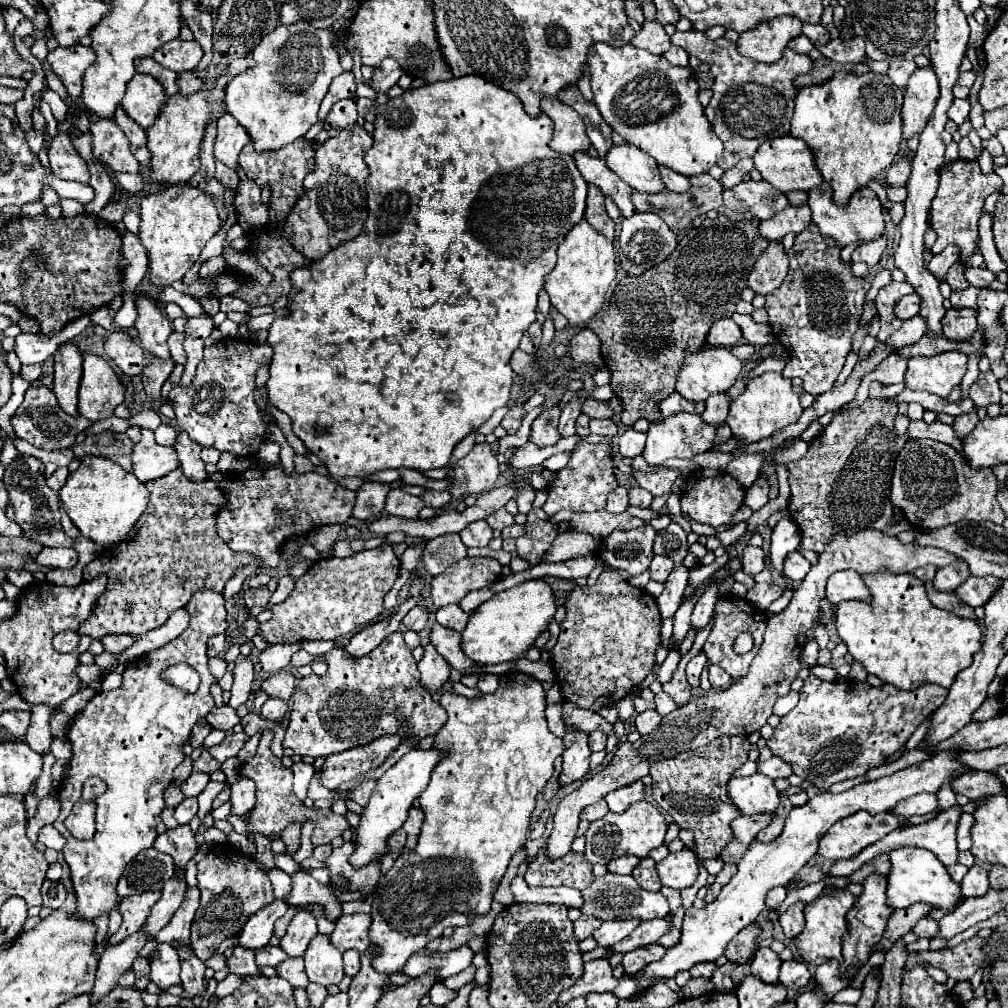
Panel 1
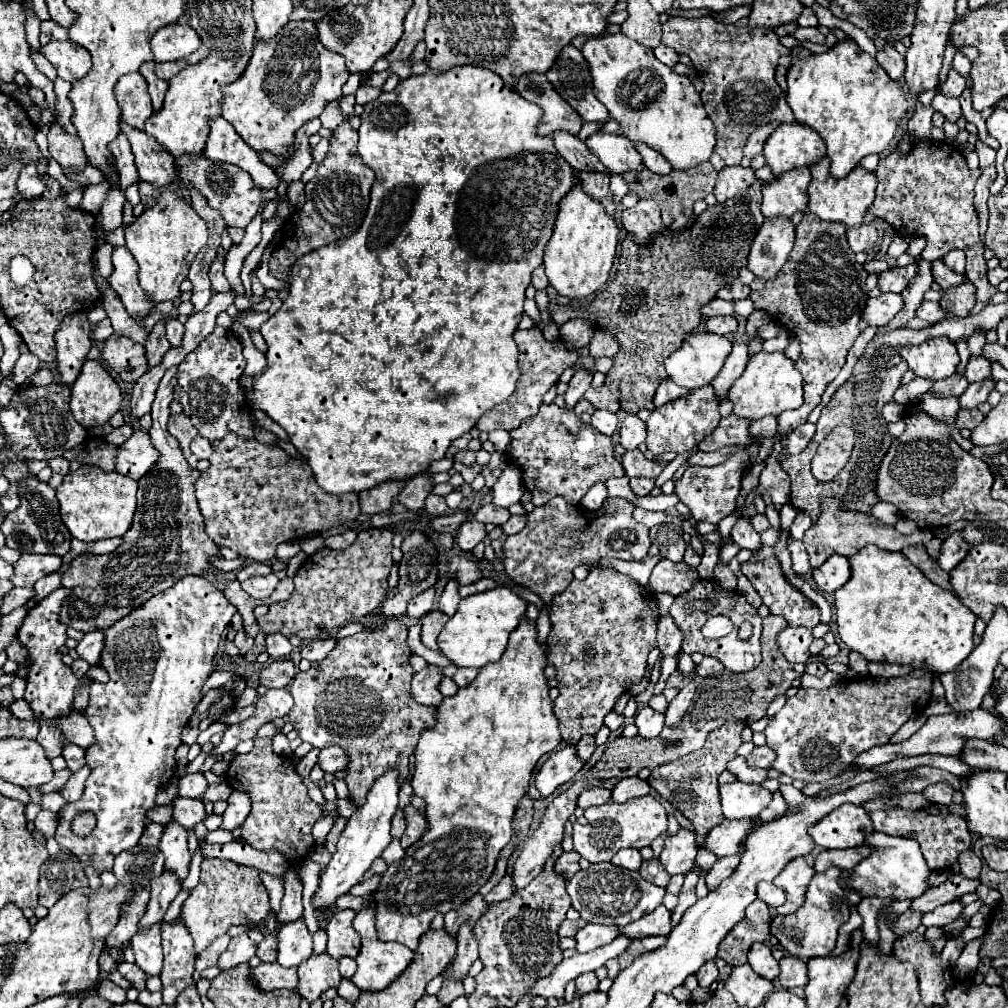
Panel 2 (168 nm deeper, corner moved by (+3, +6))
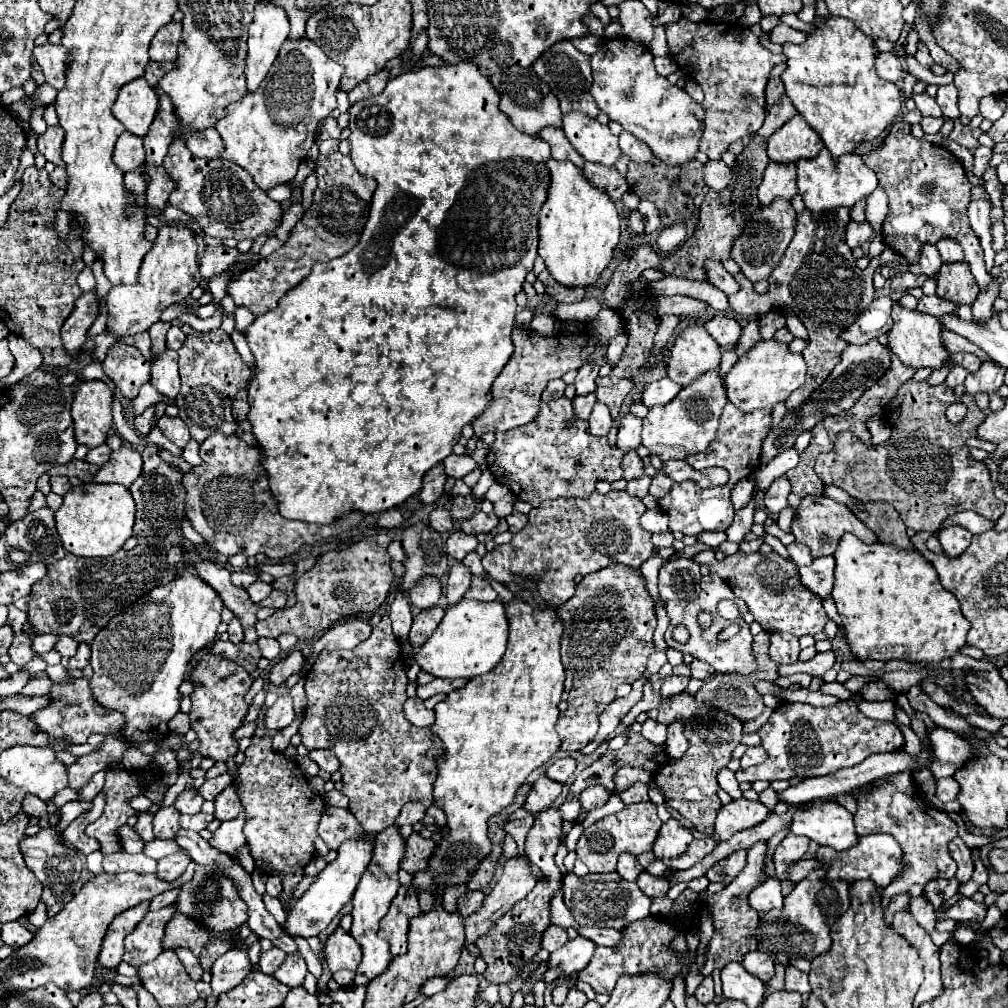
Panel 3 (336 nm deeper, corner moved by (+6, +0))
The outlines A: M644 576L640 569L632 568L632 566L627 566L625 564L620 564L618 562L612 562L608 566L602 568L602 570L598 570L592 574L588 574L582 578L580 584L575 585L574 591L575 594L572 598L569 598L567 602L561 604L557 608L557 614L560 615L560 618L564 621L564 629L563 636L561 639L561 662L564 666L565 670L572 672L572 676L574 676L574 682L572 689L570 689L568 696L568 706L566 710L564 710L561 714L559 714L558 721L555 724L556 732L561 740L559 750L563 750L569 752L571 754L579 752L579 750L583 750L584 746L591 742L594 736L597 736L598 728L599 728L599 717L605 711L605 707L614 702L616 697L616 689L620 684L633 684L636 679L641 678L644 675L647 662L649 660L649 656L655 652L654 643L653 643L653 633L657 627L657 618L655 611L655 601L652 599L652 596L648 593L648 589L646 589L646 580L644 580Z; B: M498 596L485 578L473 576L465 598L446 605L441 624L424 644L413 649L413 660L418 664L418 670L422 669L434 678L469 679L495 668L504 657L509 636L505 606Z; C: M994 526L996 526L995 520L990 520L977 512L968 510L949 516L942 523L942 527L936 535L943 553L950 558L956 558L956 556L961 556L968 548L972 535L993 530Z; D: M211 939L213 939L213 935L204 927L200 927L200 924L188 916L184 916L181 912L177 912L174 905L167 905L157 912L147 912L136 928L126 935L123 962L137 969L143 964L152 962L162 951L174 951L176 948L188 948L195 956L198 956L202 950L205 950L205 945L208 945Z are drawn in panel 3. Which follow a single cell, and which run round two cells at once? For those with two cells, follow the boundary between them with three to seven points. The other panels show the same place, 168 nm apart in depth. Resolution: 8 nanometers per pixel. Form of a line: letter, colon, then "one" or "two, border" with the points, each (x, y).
A: one
B: two, border (465, 598), (481, 601), (498, 599)
C: two, border (941, 528), (946, 524), (958, 524), (965, 527), (972, 534)
D: two, border (176, 912), (165, 924), (160, 943), (163, 950)

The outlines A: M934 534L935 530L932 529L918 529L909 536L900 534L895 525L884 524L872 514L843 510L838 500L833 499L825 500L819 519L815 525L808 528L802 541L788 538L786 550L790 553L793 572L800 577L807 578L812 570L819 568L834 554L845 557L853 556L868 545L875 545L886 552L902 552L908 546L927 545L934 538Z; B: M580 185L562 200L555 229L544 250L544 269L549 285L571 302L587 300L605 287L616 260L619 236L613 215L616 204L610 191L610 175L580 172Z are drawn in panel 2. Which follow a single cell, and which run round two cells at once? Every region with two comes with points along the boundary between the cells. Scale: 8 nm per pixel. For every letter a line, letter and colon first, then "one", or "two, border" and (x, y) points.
A: two, border (802, 540), (809, 565), (812, 569)
B: two, border (580, 185), (581, 189), (598, 201), (612, 217)

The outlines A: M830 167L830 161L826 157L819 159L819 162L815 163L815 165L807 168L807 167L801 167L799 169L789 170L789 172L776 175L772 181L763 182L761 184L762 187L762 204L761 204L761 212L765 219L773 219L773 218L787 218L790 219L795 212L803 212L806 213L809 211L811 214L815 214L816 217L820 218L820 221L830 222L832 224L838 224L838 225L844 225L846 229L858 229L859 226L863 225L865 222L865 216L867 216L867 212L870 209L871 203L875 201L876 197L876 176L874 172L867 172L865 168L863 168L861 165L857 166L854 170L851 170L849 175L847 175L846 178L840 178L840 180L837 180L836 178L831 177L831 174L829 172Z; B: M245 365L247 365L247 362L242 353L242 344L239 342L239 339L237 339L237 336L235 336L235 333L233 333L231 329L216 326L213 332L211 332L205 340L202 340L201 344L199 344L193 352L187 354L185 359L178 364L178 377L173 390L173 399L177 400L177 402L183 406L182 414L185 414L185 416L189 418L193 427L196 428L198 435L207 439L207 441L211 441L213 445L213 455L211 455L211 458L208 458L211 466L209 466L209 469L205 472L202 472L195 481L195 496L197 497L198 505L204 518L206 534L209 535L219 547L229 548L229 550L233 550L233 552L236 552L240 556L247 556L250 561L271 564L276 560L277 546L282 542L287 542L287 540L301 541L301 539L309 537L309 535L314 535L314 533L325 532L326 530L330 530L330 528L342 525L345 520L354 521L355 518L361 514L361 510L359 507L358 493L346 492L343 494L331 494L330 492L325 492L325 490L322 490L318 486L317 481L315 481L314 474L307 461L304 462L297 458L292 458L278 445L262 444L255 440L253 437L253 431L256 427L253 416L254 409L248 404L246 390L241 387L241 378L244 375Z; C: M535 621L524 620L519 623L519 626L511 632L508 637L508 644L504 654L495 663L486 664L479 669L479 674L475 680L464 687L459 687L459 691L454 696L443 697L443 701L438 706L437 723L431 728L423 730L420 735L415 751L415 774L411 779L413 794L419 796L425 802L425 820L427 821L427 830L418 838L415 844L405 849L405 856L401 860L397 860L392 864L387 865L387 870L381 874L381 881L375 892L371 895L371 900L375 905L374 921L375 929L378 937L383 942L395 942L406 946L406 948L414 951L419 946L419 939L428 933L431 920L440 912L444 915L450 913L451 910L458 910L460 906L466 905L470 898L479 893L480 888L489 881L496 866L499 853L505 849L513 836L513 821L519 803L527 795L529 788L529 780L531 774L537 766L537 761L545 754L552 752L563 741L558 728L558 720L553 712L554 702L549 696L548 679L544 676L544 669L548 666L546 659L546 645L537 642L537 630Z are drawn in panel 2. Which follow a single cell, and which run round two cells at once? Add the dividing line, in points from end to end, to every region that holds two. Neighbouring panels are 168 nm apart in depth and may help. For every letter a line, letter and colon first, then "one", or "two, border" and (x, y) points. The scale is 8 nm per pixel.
A: two, border (809, 168), (810, 181), (806, 188), (808, 210)
B: two, border (253, 438), (245, 439), (234, 433), (228, 433), (212, 443)
C: one

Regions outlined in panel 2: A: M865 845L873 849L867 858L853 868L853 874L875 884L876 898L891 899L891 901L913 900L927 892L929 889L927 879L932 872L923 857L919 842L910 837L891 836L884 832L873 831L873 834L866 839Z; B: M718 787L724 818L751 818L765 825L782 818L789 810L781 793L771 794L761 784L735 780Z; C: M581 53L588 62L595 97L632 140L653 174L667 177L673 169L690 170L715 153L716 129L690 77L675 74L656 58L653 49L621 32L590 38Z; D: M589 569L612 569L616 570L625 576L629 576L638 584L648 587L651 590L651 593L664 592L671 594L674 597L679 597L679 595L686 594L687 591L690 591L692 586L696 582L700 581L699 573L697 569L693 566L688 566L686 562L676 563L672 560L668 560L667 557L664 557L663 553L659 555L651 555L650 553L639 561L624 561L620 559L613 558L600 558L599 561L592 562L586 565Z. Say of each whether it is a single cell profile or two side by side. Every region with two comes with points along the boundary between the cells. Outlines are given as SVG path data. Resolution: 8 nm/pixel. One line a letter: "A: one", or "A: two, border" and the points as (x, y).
A: one
B: two, border (772, 794), (769, 803), (758, 814), (757, 819)
C: two, border (635, 143), (646, 143), (658, 151), (674, 168)
D: two, border (663, 558), (652, 567), (647, 582), (648, 585)

